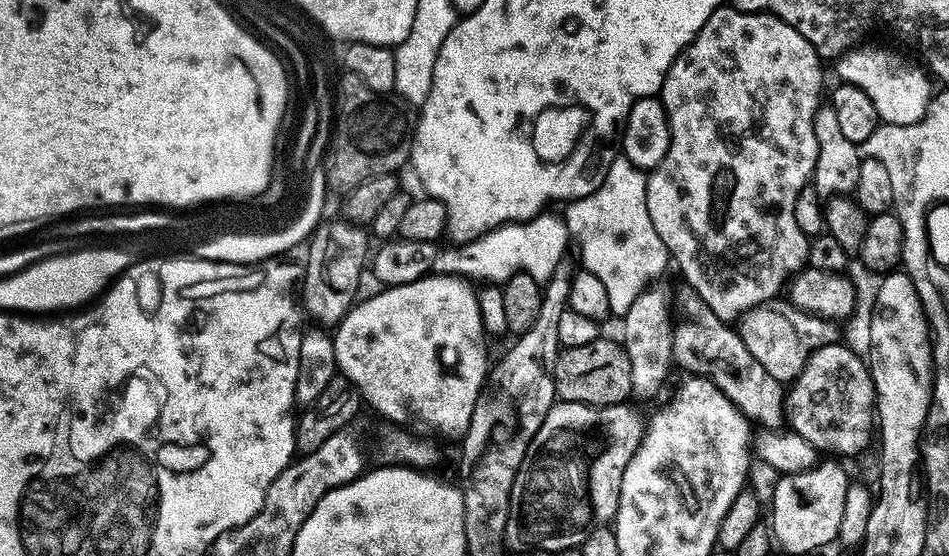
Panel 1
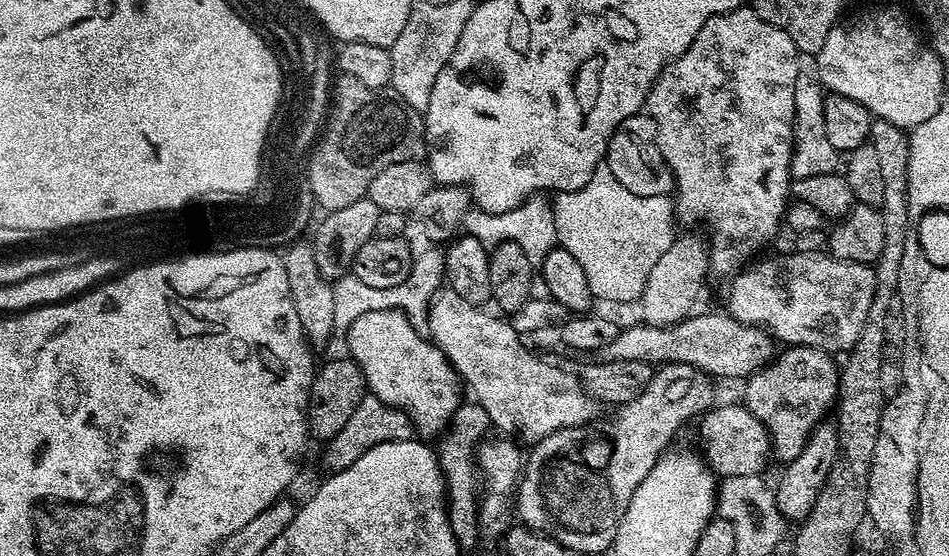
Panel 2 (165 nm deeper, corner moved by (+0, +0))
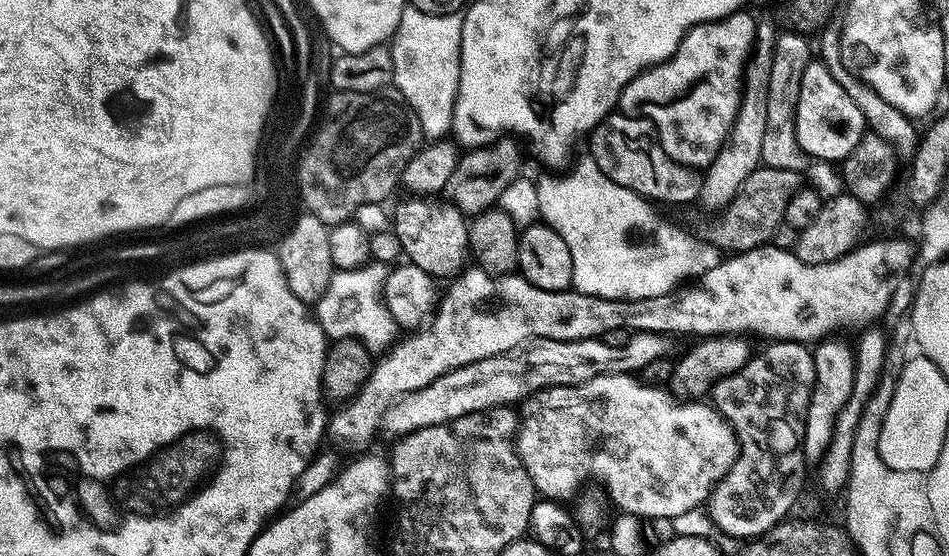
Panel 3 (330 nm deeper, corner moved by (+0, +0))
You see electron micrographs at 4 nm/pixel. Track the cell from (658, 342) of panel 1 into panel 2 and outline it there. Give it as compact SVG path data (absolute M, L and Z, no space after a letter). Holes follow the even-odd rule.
M677 235L672 244L654 262L654 270L644 283L644 289L640 291L638 305L640 304L639 319L645 324L653 324L659 328L668 328L671 324L679 324L681 320L687 320L693 315L692 307L696 304L696 295L700 292L700 283L706 273L706 244L694 236Z

